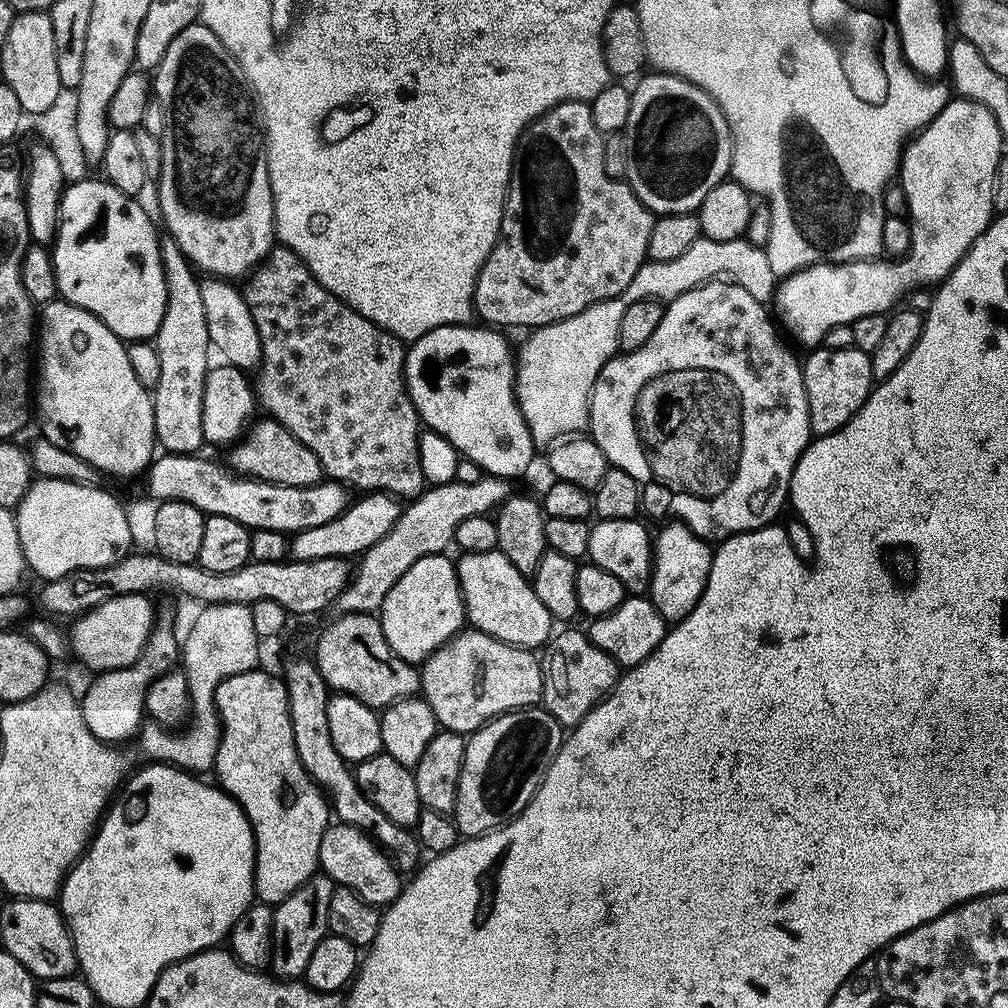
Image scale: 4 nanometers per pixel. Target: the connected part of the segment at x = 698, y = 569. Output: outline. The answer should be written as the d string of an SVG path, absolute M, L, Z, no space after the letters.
M672 522L669 525L661 530L660 536L658 532L654 540L650 599L658 614L662 614L669 625L675 626L698 606L708 585L714 552L709 541L700 539L683 524Z

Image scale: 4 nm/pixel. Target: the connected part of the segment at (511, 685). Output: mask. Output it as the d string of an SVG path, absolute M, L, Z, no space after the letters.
M465 630L460 633L456 639L451 640L449 644L445 644L443 648L439 648L429 660L425 660L422 665L422 696L428 701L429 706L434 710L436 721L440 723L441 729L445 732L457 732L465 738L471 737L473 734L484 728L491 720L496 720L499 716L504 716L508 712L519 712L522 708L535 708L544 699L544 670L539 659L536 660L531 651L526 648L515 648L506 642L498 642L498 638L490 638L486 634L475 630Z

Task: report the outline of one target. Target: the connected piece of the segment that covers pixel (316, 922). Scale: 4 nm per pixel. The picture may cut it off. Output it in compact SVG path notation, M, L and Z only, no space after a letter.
M317 874L299 888L286 902L275 905L272 917L272 963L270 972L273 977L285 982L296 982L304 977L310 966L310 958L314 958L314 950L330 933L330 901L334 899L338 885L325 874Z

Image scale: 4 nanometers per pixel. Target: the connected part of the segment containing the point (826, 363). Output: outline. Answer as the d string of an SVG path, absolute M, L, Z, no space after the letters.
M821 346L811 353L809 360L803 361L806 394L810 402L810 422L813 437L829 436L841 432L851 420L866 406L874 391L874 377L872 374L872 357L858 348L832 350Z

